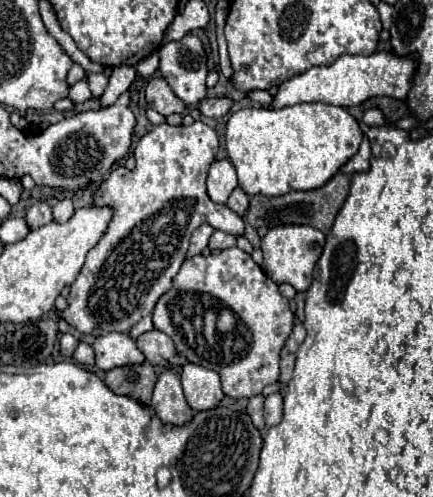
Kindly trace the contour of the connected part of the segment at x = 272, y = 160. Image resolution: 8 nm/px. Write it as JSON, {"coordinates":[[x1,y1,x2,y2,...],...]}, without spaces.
{"coordinates":[[296,104,280,110,244,108,228,120,226,150,238,172,238,186,248,196,280,196,326,184,358,152,362,136,356,118,332,104]]}

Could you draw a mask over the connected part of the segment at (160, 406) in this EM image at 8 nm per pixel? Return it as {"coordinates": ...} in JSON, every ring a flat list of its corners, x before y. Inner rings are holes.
{"coordinates":[[166,370,166,372,160,374,160,378,156,382,156,388,154,388,150,408,154,410,154,414,164,424,172,424,172,426,188,424,196,414,186,404,180,378,178,378,178,374,174,370]]}

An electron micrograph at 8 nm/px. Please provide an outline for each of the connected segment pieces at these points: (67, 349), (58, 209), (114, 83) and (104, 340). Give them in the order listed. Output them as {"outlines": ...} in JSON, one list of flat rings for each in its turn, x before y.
{"outlines":[[[62,334,62,338,60,338,60,352,66,358,70,358,72,352,74,352,74,348,76,348,76,344,78,344,78,340,72,334]],[[70,198,60,200,60,202,58,202,58,204,52,208,52,212,54,212,54,222,60,222,60,224,68,222,68,220,72,218,72,214,74,214,72,200,70,200]],[[116,66,116,68,112,70,108,88,106,88,104,94,98,98,98,100,100,100,100,106,102,106,102,108,112,106,112,104,118,100,118,96,130,88,130,84,132,84,134,78,136,78,136,70,134,70,132,66]],[[110,332,98,336,92,348,96,352,96,366,106,372,116,366,132,366,144,362,144,356,136,346,136,342,122,332]]]}

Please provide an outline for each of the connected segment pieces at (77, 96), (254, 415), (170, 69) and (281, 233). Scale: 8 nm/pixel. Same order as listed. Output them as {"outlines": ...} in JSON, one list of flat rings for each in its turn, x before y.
{"outlines":[[[82,79,70,87,68,97,76,104,89,100,92,94,87,81]],[[252,396,248,400,248,416,252,418,252,424,258,428,258,430,264,430,264,418,262,418,262,406,264,406,264,396]],[[186,34,178,42,168,42,160,50,160,66,164,80,174,94,186,104,196,104,206,96,206,54,200,40]],[[276,226,262,238,262,270,276,284,290,284,296,292,306,292,312,282,312,270,324,248,324,234,312,226]]]}

